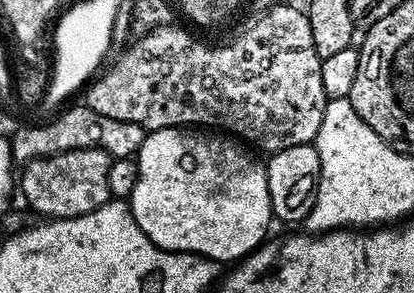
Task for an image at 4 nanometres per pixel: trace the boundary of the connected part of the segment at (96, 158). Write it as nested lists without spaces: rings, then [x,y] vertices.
[[[73,149],[67,153],[57,153],[51,157],[37,157],[35,161],[25,162],[23,171],[20,173],[20,193],[22,189],[22,197],[35,209],[38,213],[43,213],[43,218],[57,219],[60,217],[79,217],[88,211],[96,211],[96,207],[100,207],[104,202],[111,200],[110,188],[108,187],[108,171],[110,170],[110,162],[112,158],[109,153],[105,153],[103,149]]]

